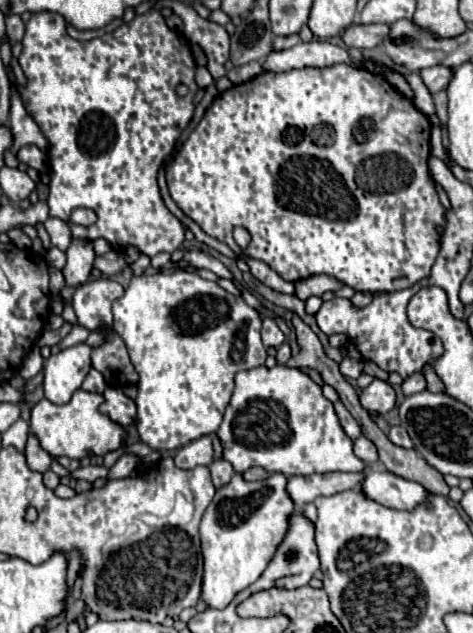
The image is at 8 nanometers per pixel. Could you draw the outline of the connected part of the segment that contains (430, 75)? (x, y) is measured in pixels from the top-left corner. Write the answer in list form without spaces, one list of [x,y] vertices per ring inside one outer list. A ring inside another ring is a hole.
[[[436,65],[436,67],[422,69],[420,77],[422,77],[422,81],[424,81],[424,85],[428,87],[430,93],[438,93],[440,89],[446,89],[446,85],[452,79],[452,73],[450,73],[450,69],[446,69],[442,65]]]

